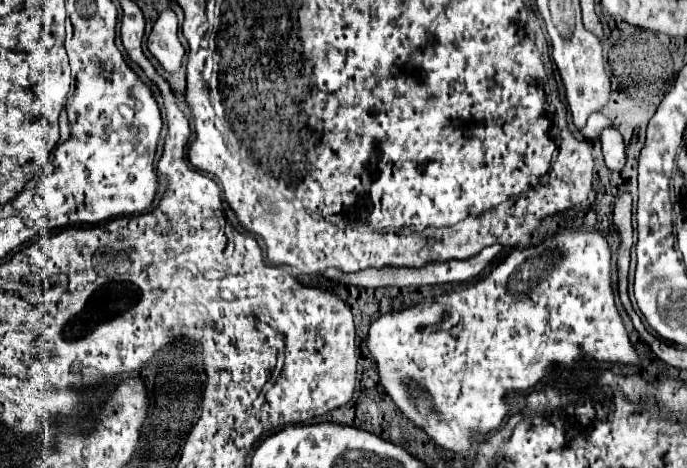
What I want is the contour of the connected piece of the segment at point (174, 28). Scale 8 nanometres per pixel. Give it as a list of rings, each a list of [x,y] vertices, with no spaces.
[[[165,9],[155,21],[151,35],[147,37],[149,53],[163,65],[167,73],[179,71],[185,55],[185,49],[179,41],[177,31],[179,31],[177,15],[171,9]]]

